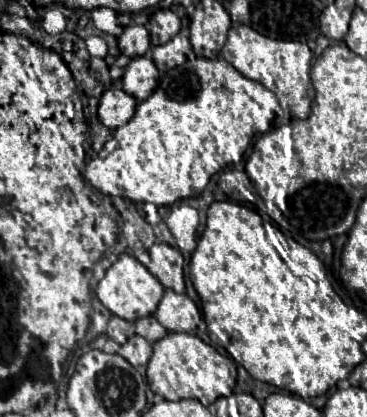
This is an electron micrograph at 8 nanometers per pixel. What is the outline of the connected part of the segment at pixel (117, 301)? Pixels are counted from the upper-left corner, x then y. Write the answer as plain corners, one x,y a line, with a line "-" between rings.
120,254
118,260
106,270
106,276
98,282
98,288
96,288
98,300
112,314
116,314
128,322
136,322
142,316
154,314
158,302
162,300
162,294
164,294
164,286
158,282
158,278
154,274
150,274
148,268
130,254

